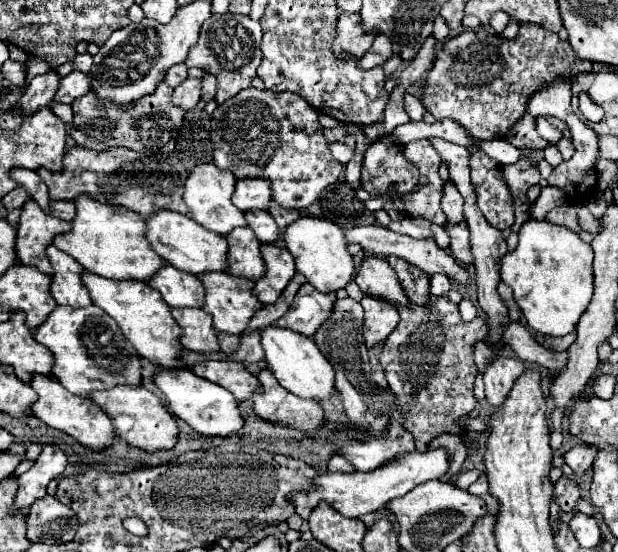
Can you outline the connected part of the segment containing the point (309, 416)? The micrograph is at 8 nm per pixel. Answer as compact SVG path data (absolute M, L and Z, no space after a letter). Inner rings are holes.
M260 369L256 377L260 381L260 391L252 395L254 413L274 423L294 425L296 429L306 431L310 437L316 437L316 427L324 421L322 405L314 399L300 399L288 393L272 377L270 369Z

